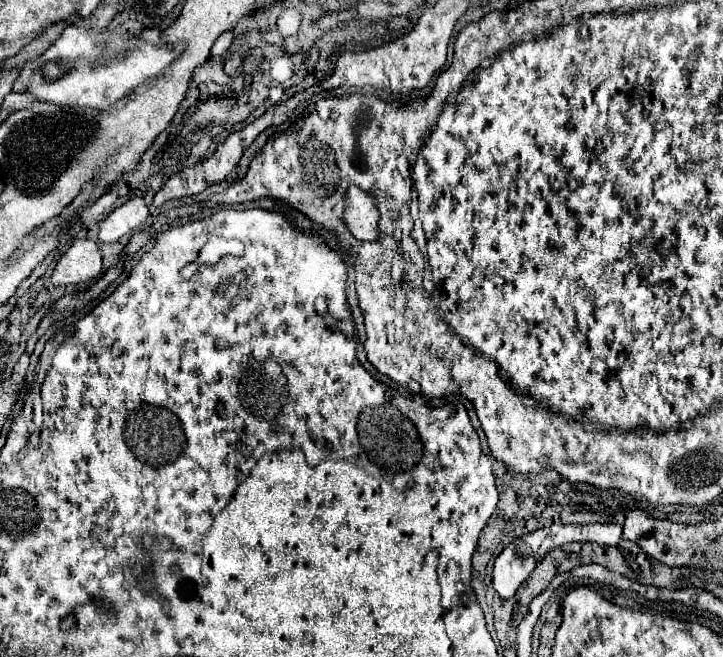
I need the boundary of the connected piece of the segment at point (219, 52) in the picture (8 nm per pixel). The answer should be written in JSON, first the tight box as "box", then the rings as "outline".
{"box":[211,32,233,56],"outline":[[[223,32],[215,40],[215,44],[211,48],[211,56],[225,56],[229,52],[229,48],[231,48],[231,40],[233,40],[233,32]]]}

